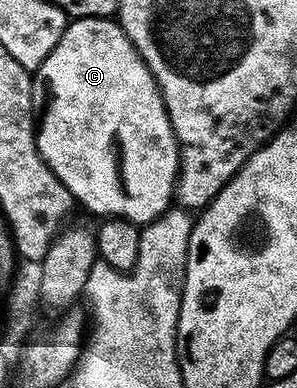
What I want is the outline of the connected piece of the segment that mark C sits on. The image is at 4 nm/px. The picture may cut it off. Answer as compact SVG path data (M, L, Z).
M102 16L72 19L68 23L67 29L61 34L57 46L53 46L49 58L45 58L43 65L37 69L37 76L38 79L39 76L43 79L43 88L47 91L47 105L43 108L43 116L41 112L38 117L35 141L39 147L41 158L49 166L49 170L53 170L53 174L57 174L57 178L63 183L65 190L69 190L72 201L78 207L80 204L81 207L88 208L93 215L99 216L98 218L118 218L140 226L153 222L162 212L166 212L168 208L172 207L175 180L179 177L179 149L181 145L175 138L175 131L169 122L167 107L159 92L157 82L153 78L149 66L145 66L141 54L137 54L133 42L129 42L123 27L114 19Z

